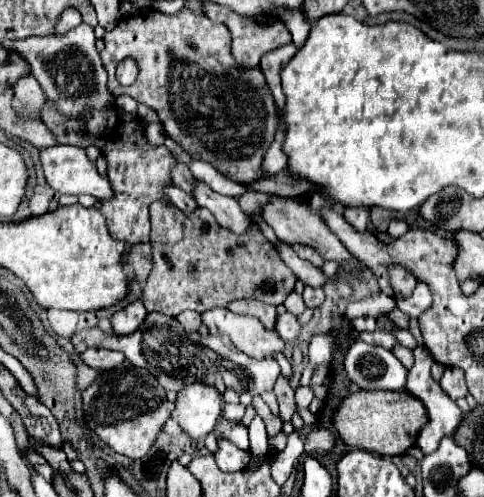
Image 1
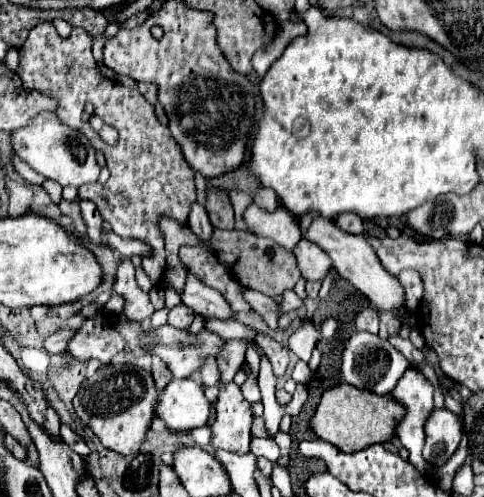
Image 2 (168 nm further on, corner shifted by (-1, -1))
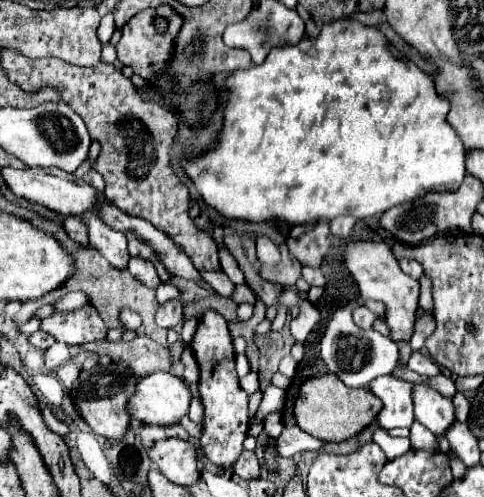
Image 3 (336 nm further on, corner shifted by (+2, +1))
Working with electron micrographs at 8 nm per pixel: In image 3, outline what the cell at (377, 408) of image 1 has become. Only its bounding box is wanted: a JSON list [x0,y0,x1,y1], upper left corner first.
[294,373,380,441]

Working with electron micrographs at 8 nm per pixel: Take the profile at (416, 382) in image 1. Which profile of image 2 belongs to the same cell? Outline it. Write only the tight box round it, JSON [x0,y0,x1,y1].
[391,369,433,473]

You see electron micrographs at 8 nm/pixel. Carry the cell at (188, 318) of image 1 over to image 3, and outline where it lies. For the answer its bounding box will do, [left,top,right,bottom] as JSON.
[156,301,184,329]

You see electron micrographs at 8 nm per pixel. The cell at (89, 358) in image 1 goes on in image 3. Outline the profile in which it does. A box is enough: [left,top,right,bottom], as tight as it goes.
[42,305,108,345]

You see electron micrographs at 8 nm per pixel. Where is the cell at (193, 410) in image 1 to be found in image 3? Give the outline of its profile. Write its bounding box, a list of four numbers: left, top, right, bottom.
[128,371,192,427]

